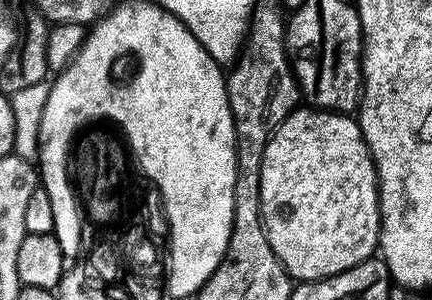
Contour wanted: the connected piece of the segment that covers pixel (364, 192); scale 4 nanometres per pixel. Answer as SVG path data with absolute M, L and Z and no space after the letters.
M296 108L292 113L288 115L282 122L278 123L278 127L275 128L274 133L270 135L268 140L268 148L264 152L264 164L262 165L262 171L260 172L260 196L262 197L262 224L266 227L266 235L268 236L268 244L272 248L272 252L277 256L282 267L285 268L287 274L291 279L301 280L303 282L318 282L321 278L331 278L336 276L340 272L344 272L348 268L352 268L356 264L360 264L364 260L375 257L376 251L380 246L380 235L382 232L382 211L378 209L378 174L374 170L374 157L370 154L370 149L367 148L366 142L362 139L362 130L357 124L357 121L349 113L346 112L331 112L329 110L320 110L317 108Z

